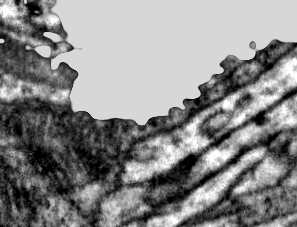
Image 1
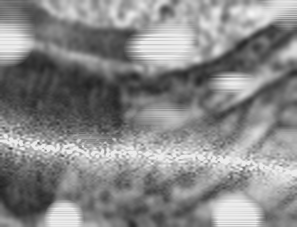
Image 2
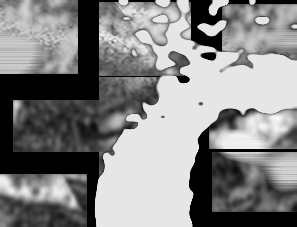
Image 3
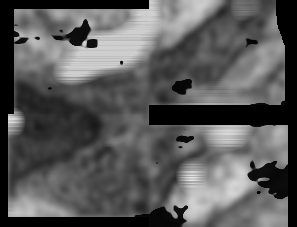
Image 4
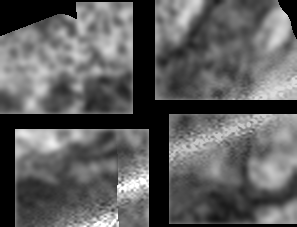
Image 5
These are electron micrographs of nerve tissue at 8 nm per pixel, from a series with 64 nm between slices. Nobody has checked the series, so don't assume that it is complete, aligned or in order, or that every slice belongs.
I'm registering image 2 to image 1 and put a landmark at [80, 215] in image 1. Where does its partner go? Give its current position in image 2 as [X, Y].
[106, 179]

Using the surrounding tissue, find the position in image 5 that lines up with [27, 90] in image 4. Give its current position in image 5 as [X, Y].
[36, 183]

